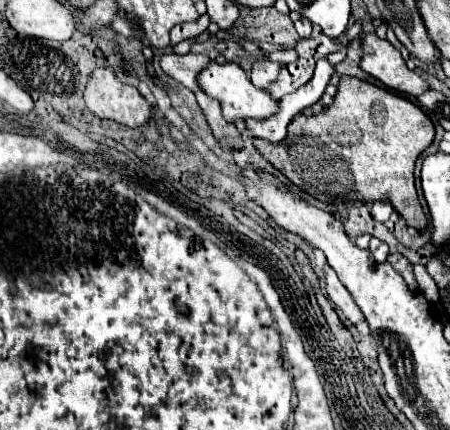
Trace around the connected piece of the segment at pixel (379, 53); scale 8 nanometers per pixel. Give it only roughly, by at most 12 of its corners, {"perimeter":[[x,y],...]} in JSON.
{"perimeter":[[374,33],[362,35],[360,67],[412,97],[430,89],[400,51]]}

